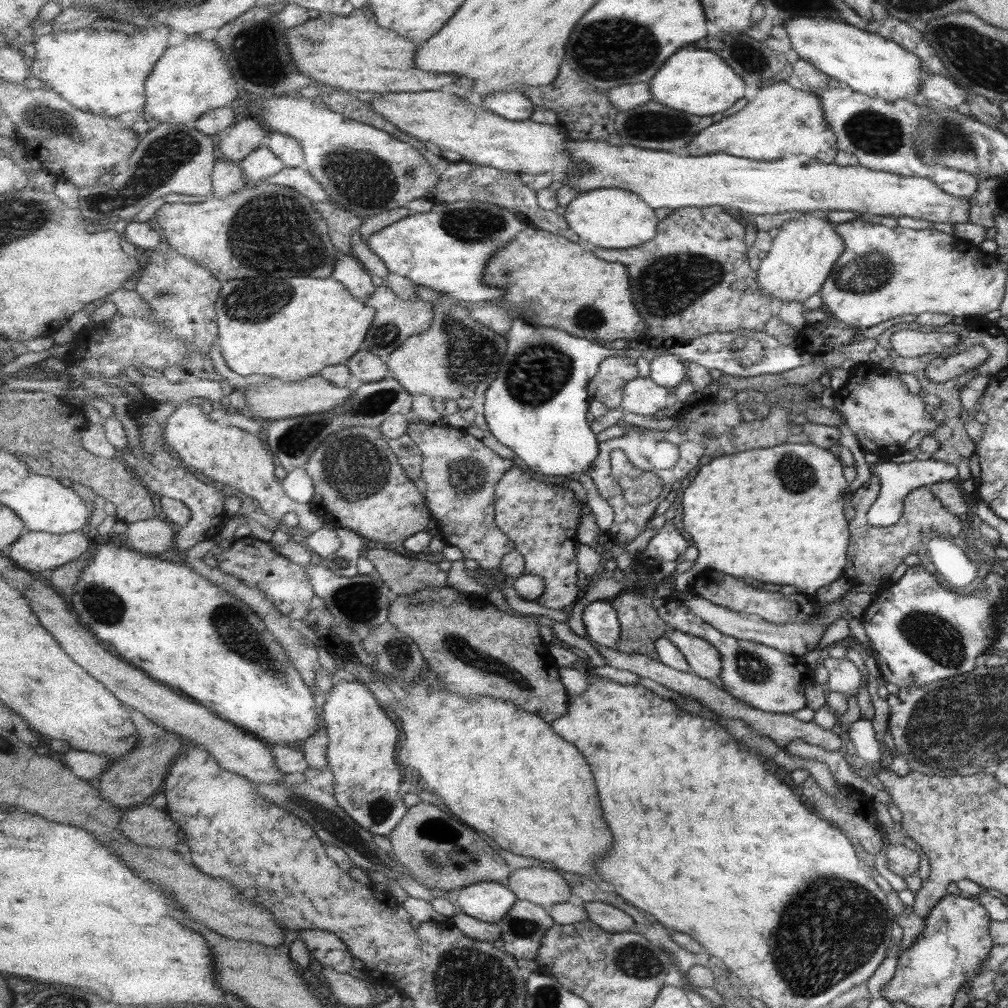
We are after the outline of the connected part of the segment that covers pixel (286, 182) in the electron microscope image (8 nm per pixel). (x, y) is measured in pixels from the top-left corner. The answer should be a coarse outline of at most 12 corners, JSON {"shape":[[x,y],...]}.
{"shape":[[285,167],[263,182],[301,192],[314,202],[333,202],[304,167]]}

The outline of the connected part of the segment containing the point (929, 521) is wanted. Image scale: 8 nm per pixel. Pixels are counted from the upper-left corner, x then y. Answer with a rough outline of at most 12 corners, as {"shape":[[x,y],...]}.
{"shape":[[878,478],[846,496],[850,584],[882,587],[921,534],[953,538],[961,521],[928,486],[905,494],[890,527],[871,526]]}

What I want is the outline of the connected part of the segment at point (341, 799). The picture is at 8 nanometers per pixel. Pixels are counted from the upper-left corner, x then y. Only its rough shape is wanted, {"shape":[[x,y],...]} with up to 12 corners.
{"shape":[[334,681],[324,710],[335,798],[390,837],[409,810],[399,738],[371,689]]}

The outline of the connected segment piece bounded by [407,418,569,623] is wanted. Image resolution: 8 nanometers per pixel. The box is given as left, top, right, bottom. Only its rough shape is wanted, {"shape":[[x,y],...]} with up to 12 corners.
{"shape":[[439,422],[408,435],[424,456],[427,505],[446,544],[493,579],[514,611],[525,600],[500,570],[516,544],[496,523],[513,460]]}

